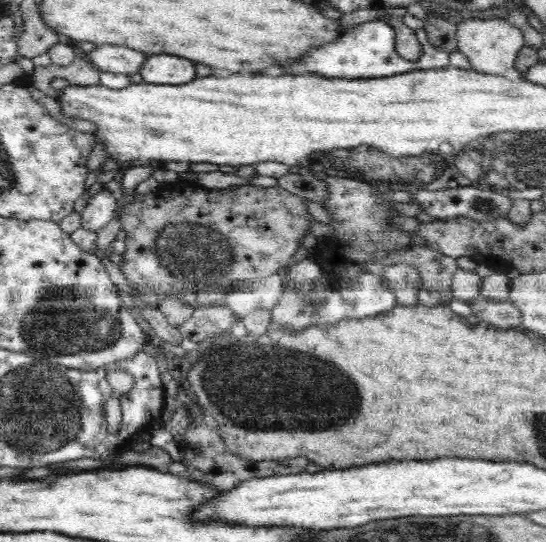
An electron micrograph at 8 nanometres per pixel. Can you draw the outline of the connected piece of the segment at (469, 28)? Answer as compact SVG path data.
M497 17L489 18L489 20L469 18L456 25L458 51L467 56L473 71L483 75L513 75L515 62L525 46L525 36L519 28Z

